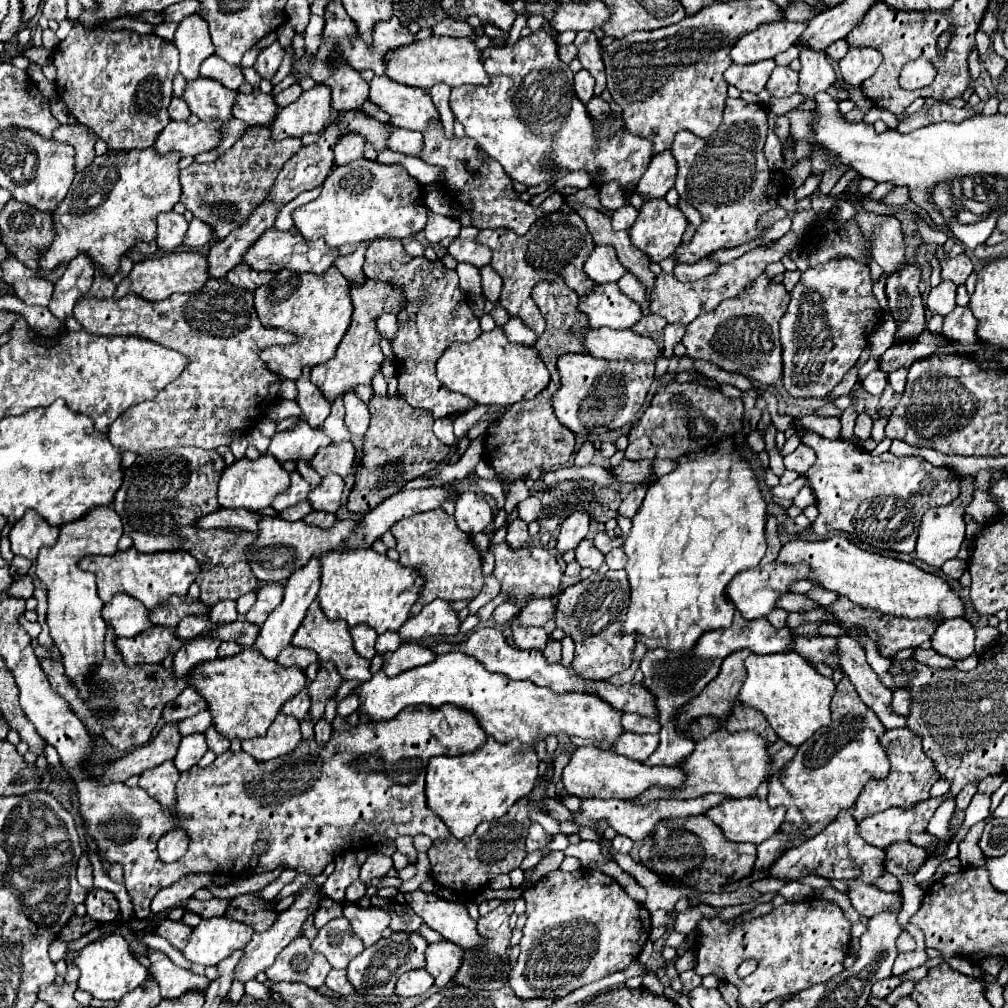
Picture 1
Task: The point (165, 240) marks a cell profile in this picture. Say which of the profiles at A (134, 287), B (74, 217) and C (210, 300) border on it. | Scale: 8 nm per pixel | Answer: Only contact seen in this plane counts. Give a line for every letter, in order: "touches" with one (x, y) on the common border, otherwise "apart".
A: touches (168, 252)
B: touches (156, 221)
C: apart

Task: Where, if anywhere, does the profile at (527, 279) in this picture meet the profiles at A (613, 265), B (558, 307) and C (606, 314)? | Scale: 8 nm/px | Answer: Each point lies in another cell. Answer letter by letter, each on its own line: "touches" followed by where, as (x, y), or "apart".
A: touches (584, 271)
B: touches (537, 304)
C: touches (588, 291)

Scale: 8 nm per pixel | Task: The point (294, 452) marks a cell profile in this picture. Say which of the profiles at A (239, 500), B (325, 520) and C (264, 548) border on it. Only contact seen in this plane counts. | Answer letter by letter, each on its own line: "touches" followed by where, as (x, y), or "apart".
A: touches (274, 456)
B: apart
C: apart

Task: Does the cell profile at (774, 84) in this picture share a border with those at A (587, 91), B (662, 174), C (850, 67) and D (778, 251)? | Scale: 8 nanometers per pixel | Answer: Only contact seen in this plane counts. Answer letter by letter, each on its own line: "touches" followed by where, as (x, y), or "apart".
A: apart
B: apart
C: apart
D: apart

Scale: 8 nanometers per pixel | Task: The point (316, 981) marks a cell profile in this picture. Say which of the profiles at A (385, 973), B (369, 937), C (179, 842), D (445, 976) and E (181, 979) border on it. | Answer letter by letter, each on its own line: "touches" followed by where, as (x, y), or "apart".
A: apart
B: apart
C: apart
D: apart
E: apart

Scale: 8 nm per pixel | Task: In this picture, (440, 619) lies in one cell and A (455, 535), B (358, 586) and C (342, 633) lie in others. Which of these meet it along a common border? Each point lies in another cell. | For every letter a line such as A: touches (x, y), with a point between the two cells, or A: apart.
A: touches (429, 603)
B: touches (403, 624)
C: apart

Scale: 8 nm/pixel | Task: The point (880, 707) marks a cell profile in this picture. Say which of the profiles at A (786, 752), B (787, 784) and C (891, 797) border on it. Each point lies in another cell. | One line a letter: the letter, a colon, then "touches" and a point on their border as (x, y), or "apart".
A: apart
B: touches (863, 702)
C: touches (895, 727)

